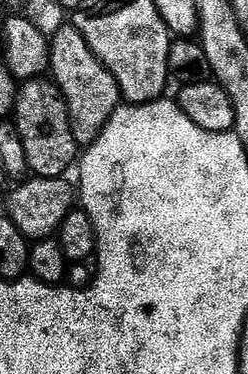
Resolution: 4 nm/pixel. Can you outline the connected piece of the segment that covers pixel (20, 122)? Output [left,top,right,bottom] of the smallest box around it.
[17,79,79,177]

